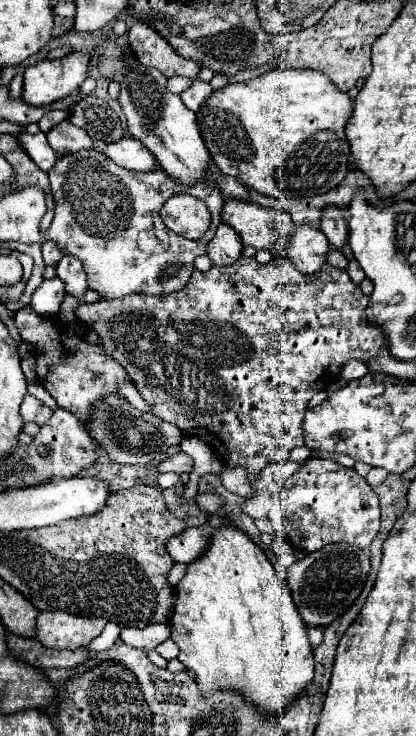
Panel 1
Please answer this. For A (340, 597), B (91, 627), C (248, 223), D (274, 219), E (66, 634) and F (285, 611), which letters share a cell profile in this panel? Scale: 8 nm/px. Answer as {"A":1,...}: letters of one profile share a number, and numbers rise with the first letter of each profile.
{"A":1,"B":2,"C":3,"D":3,"E":2,"F":4}

